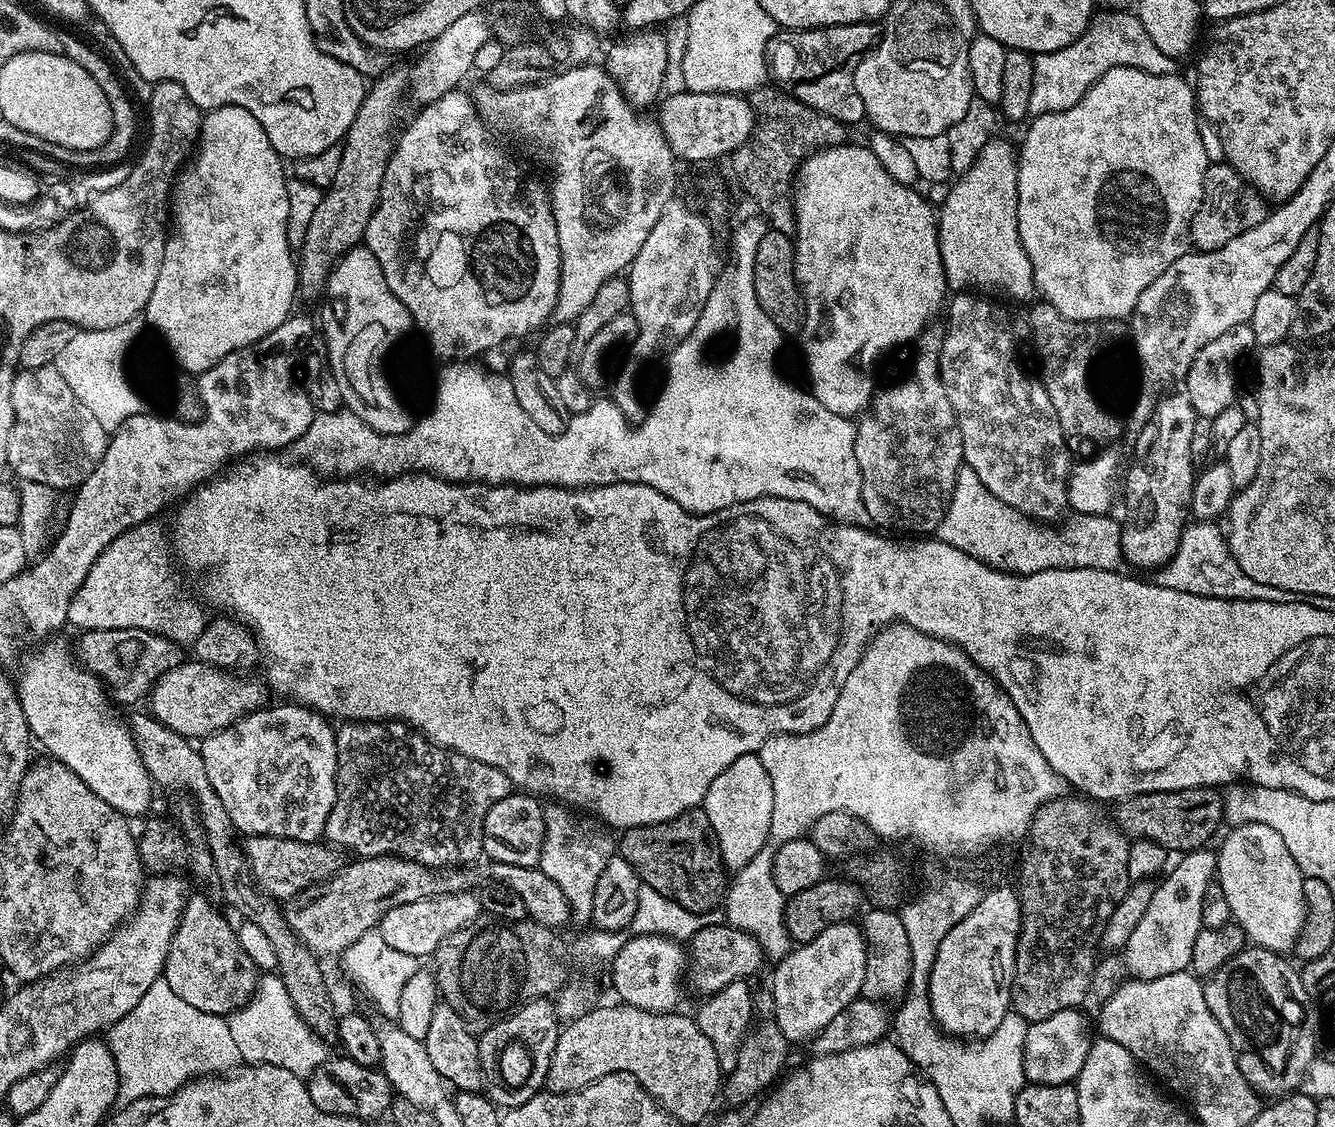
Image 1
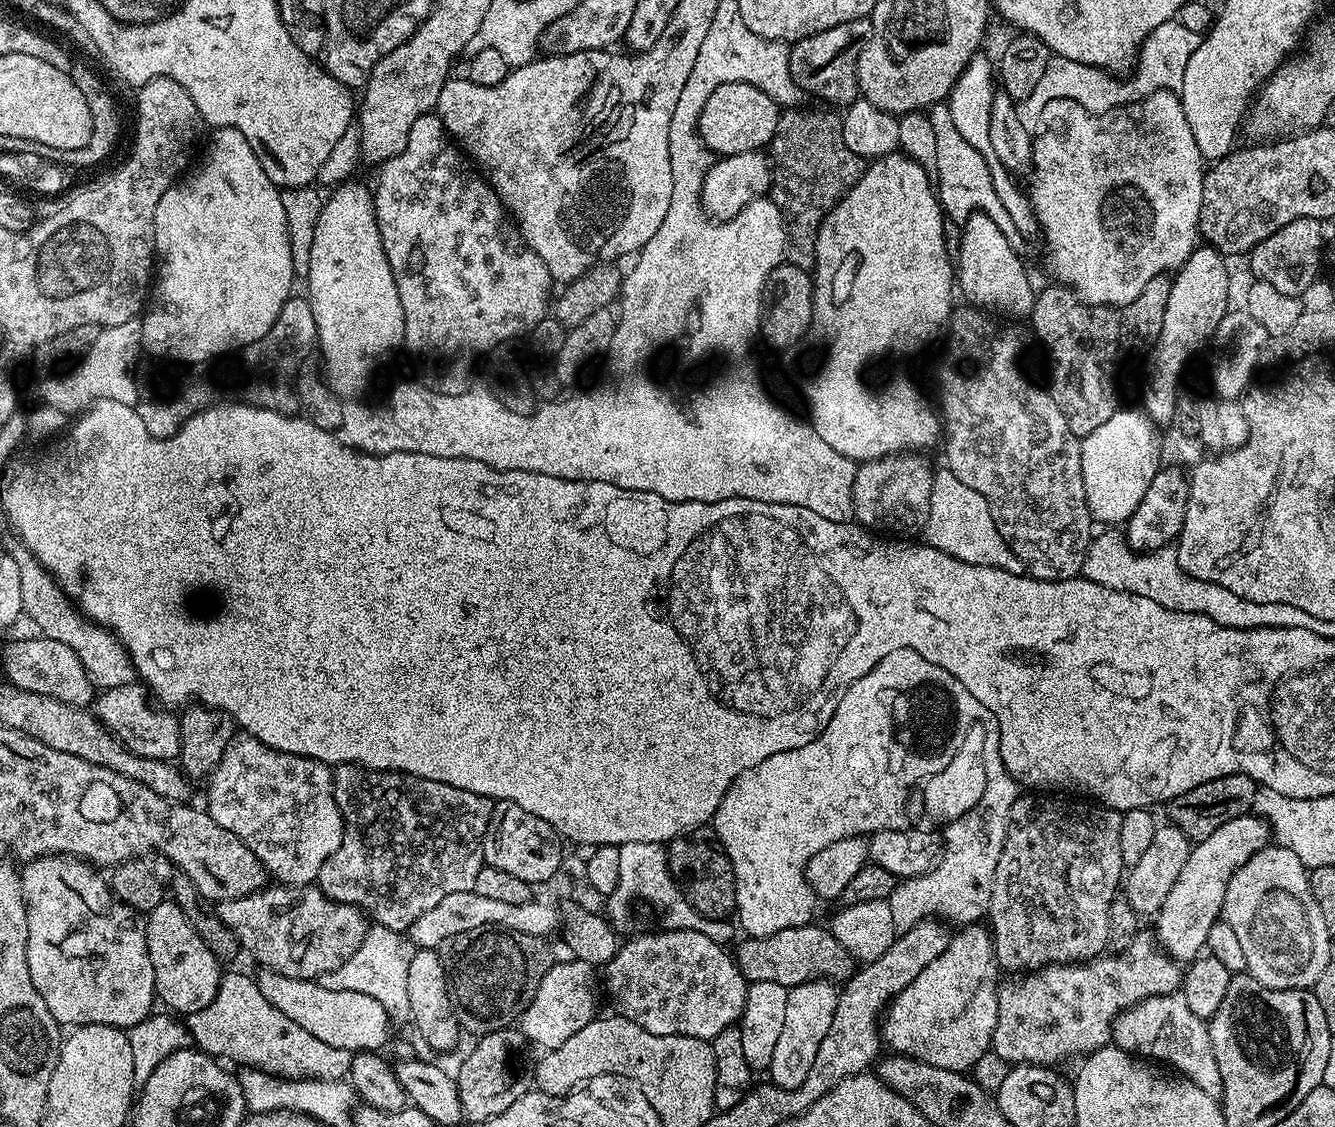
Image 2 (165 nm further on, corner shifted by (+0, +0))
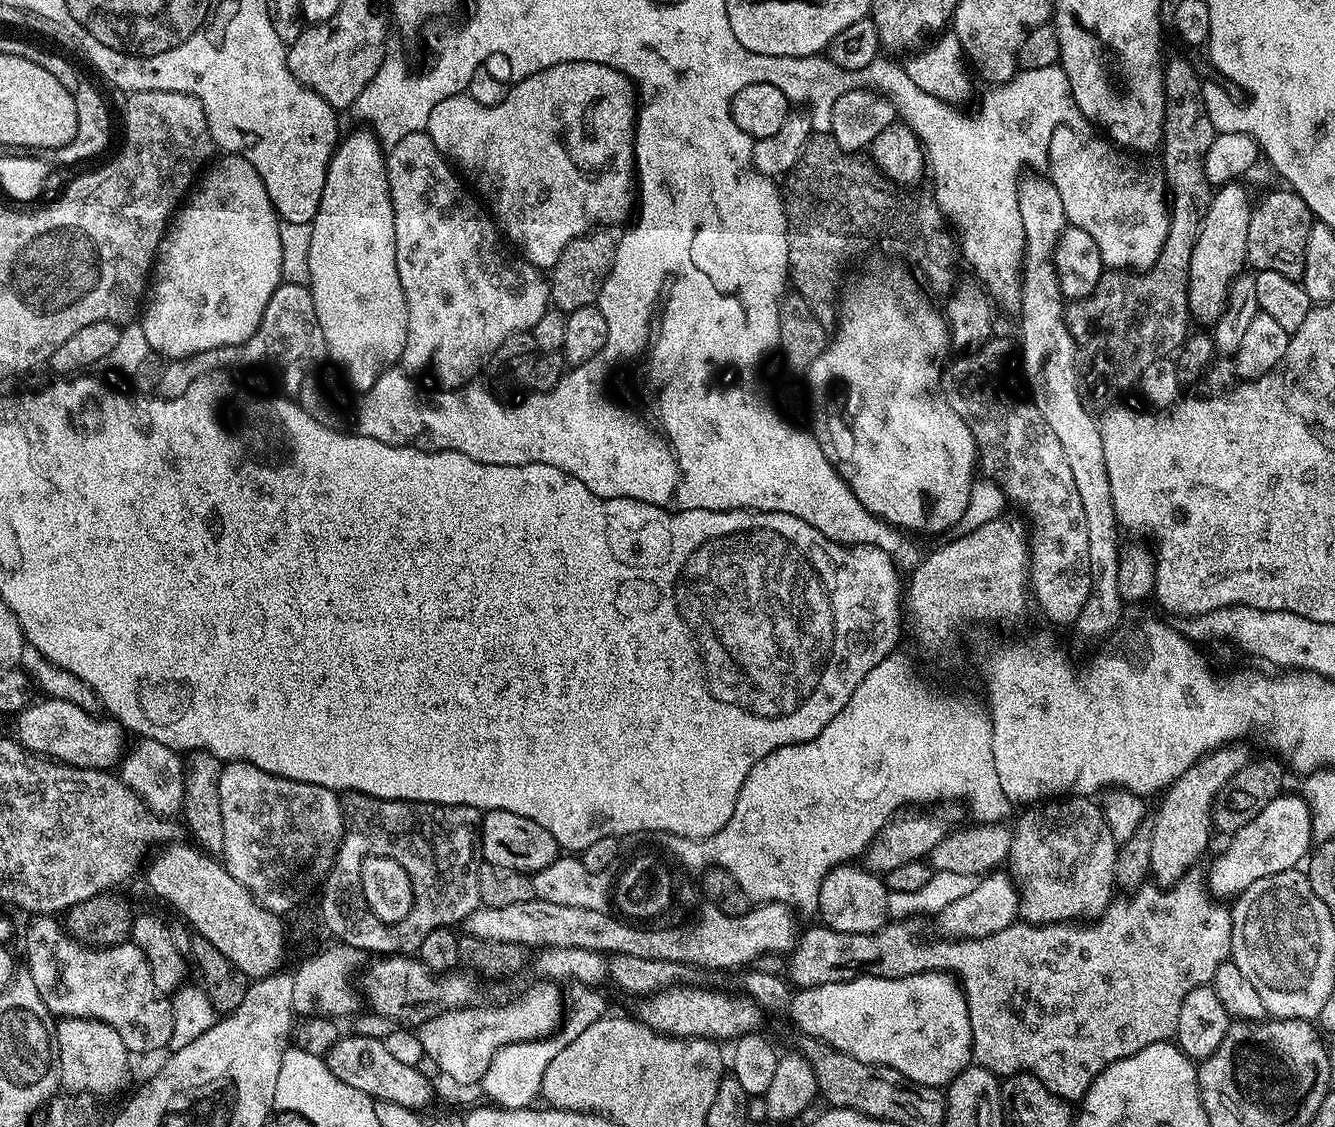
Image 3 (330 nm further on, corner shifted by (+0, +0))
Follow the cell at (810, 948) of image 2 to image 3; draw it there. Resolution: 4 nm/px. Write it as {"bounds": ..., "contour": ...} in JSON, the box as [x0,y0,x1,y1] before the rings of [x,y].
{"bounds":[786,870,1232,1102],"contour":[[[1193,870],[1186,873],[1181,880],[1177,880],[1175,884],[1169,884],[1167,886],[1161,886],[1156,882],[1145,882],[1140,885],[1139,888],[1135,889],[1131,894],[1124,894],[1124,897],[1113,899],[1112,903],[1109,904],[1108,908],[1100,916],[1095,917],[1091,921],[1092,924],[1087,928],[1087,923],[1084,922],[1057,922],[1054,924],[1029,924],[1027,922],[1017,922],[1006,926],[1006,930],[998,930],[998,934],[990,934],[989,936],[982,936],[980,938],[970,938],[969,940],[963,938],[940,938],[942,940],[928,941],[924,937],[924,928],[919,924],[919,919],[916,918],[905,918],[897,920],[895,922],[889,922],[884,925],[883,928],[879,928],[876,932],[870,934],[846,934],[845,932],[835,932],[833,928],[826,928],[823,926],[817,926],[817,928],[808,928],[799,935],[796,941],[795,948],[792,949],[790,955],[787,957],[788,960],[788,972],[786,976],[789,981],[797,989],[809,988],[810,986],[822,986],[823,984],[833,984],[834,982],[842,982],[843,980],[853,980],[859,976],[877,976],[878,978],[906,978],[907,976],[913,976],[919,972],[947,972],[960,981],[961,988],[964,989],[964,997],[968,1003],[968,1017],[970,1018],[970,1030],[972,1031],[972,1059],[977,1065],[983,1068],[988,1068],[989,1071],[995,1073],[1000,1078],[1007,1078],[1017,1074],[1031,1074],[1039,1078],[1042,1083],[1047,1086],[1054,1094],[1058,1094],[1064,1100],[1069,1102],[1079,1102],[1083,1100],[1084,1096],[1090,1090],[1090,1086],[1094,1082],[1094,1078],[1102,1070],[1106,1070],[1106,1066],[1110,1066],[1114,1062],[1118,1062],[1122,1057],[1129,1056],[1130,1054],[1138,1054],[1138,1050],[1142,1050],[1146,1046],[1151,1044],[1157,1044],[1159,1040],[1168,1040],[1169,1038],[1175,1037],[1176,1027],[1178,1026],[1178,1013],[1182,1010],[1182,1002],[1186,998],[1186,994],[1190,994],[1190,990],[1195,988],[1202,988],[1211,985],[1216,978],[1216,971],[1220,964],[1225,963],[1229,959],[1232,950],[1232,913],[1227,907],[1223,908],[1223,903],[1214,902],[1214,897],[1208,890],[1208,886],[1203,875],[1199,876],[1199,871]]]}

